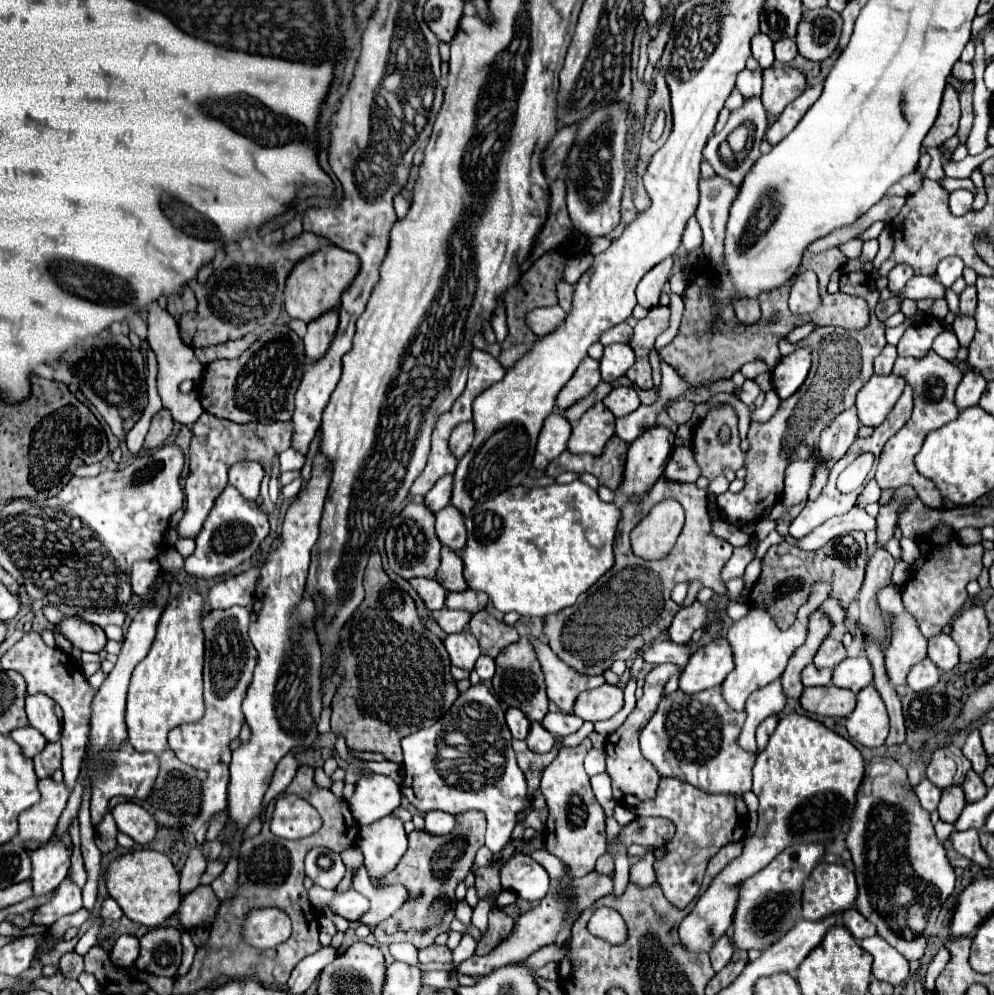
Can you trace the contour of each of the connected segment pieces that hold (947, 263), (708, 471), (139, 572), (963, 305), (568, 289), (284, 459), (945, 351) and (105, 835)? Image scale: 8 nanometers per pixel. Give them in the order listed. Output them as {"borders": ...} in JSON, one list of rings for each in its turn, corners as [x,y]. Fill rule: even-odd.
{"borders":[[[[945,258],[939,262],[937,266],[937,278],[943,286],[951,286],[957,278],[961,278],[961,272],[963,272],[963,260],[961,258]]],[[[729,404],[711,410],[705,416],[705,420],[697,426],[695,436],[693,436],[693,452],[695,452],[695,460],[699,462],[701,474],[707,480],[713,480],[713,478],[721,476],[725,466],[729,466],[733,472],[743,468],[745,454],[739,444],[741,444],[741,438],[737,432],[735,410]],[[723,424],[727,424],[731,428],[731,442],[729,444],[721,444],[717,440],[719,428]]],[[[137,560],[137,562],[133,562],[133,566],[131,566],[131,590],[137,596],[145,596],[151,590],[157,572],[159,572],[157,560]]],[[[967,286],[959,294],[959,310],[961,310],[961,314],[973,316],[975,308],[977,308],[977,292],[975,292],[975,286]]],[[[559,282],[557,284],[557,304],[567,312],[571,308],[571,294],[573,294],[573,286],[567,282]]],[[[289,448],[287,452],[281,452],[279,458],[281,458],[281,472],[291,472],[291,470],[301,472],[301,468],[305,466],[305,454],[293,448]]],[[[943,330],[937,338],[935,338],[935,342],[933,342],[933,350],[941,356],[941,358],[945,358],[945,360],[955,360],[955,356],[957,356],[957,350],[959,350],[959,340],[955,338],[955,334],[951,332],[951,330]]],[[[107,812],[105,820],[95,828],[95,842],[97,842],[97,846],[101,848],[103,854],[109,854],[117,846],[117,840],[115,840],[117,832],[119,830],[115,826],[115,820],[113,820],[111,812]]]]}

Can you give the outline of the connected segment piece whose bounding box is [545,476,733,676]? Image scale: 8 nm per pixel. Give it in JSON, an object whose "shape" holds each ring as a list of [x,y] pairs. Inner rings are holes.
{"shape":[[[663,476],[651,486],[651,490],[647,494],[643,494],[641,498],[631,498],[629,502],[625,502],[621,506],[621,522],[617,528],[617,536],[615,536],[615,566],[611,570],[607,570],[607,574],[603,574],[593,586],[591,590],[587,590],[585,594],[581,594],[575,602],[575,606],[569,606],[567,610],[561,610],[559,614],[551,614],[545,618],[545,634],[549,638],[549,646],[551,650],[569,666],[573,666],[575,670],[579,670],[581,674],[587,676],[599,676],[603,674],[615,660],[627,660],[627,658],[635,658],[639,650],[643,650],[649,642],[653,642],[653,638],[657,638],[663,630],[667,630],[667,626],[671,624],[673,616],[681,610],[681,606],[691,606],[695,600],[695,594],[701,590],[701,586],[711,588],[715,594],[725,594],[727,598],[731,598],[731,594],[727,592],[723,580],[721,580],[721,570],[725,566],[725,562],[731,558],[733,554],[733,546],[729,542],[725,542],[723,538],[717,538],[711,532],[711,518],[707,514],[707,490],[697,488],[695,484],[685,484],[685,482],[671,482],[671,480],[663,480]],[[665,498],[675,498],[679,500],[679,504],[685,508],[685,526],[673,546],[673,550],[661,558],[661,560],[643,560],[637,558],[631,552],[631,544],[629,544],[629,532],[639,524],[639,518],[643,518],[643,514],[647,514],[651,510],[651,506],[655,506],[657,502],[665,500]],[[679,582],[687,582],[689,584],[689,592],[687,598],[681,606],[677,606],[671,600],[671,590],[675,584]]]}

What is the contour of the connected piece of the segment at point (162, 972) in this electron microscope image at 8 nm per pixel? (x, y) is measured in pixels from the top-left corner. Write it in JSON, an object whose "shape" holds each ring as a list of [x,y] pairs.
{"shape":[[[159,926],[141,938],[141,954],[135,966],[155,976],[173,978],[181,964],[181,952],[183,946],[179,930],[171,926]]]}

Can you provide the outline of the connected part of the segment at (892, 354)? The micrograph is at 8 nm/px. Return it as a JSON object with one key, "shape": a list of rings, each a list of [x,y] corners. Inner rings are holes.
{"shape":[[[887,344],[887,346],[883,348],[883,352],[875,358],[875,374],[881,374],[881,376],[891,374],[891,368],[893,368],[895,358],[897,358],[895,346],[889,346],[889,344]]]}

